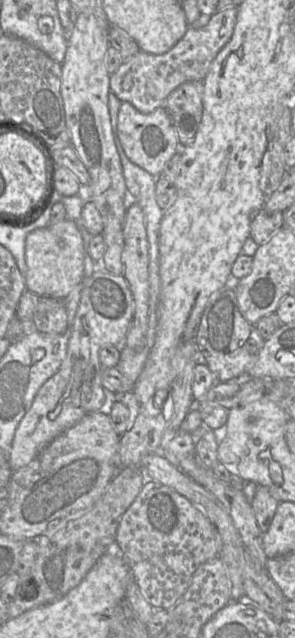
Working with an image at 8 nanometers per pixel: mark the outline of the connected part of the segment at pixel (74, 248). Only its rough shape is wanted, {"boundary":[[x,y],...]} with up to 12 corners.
{"boundary":[[78,222],[25,241],[26,290],[65,298],[85,278]]}

